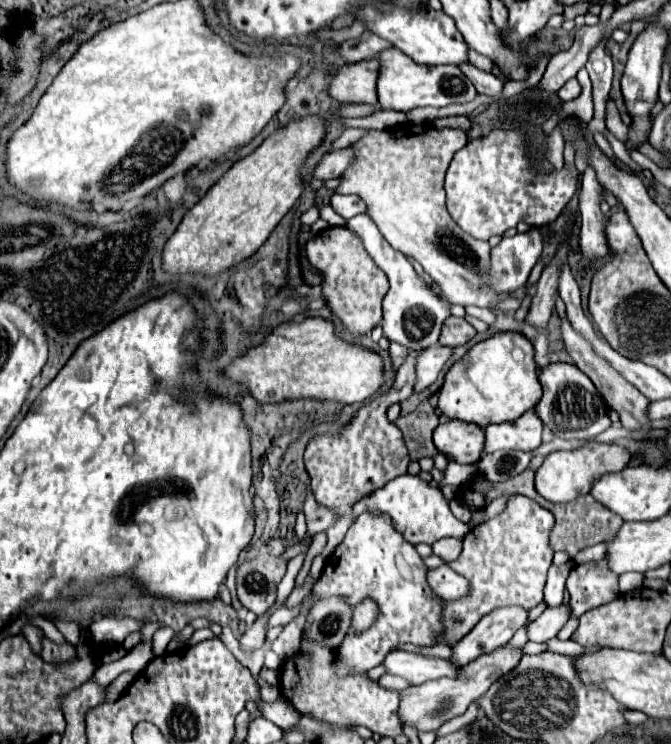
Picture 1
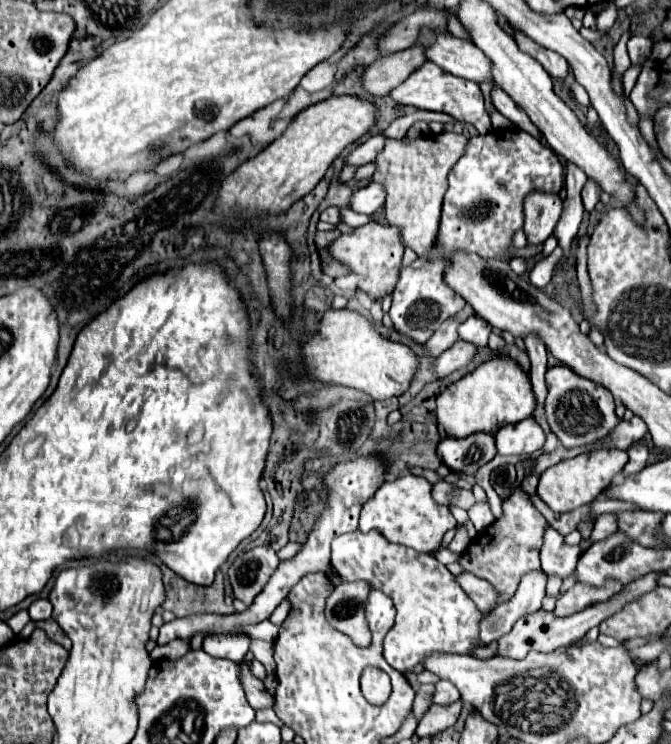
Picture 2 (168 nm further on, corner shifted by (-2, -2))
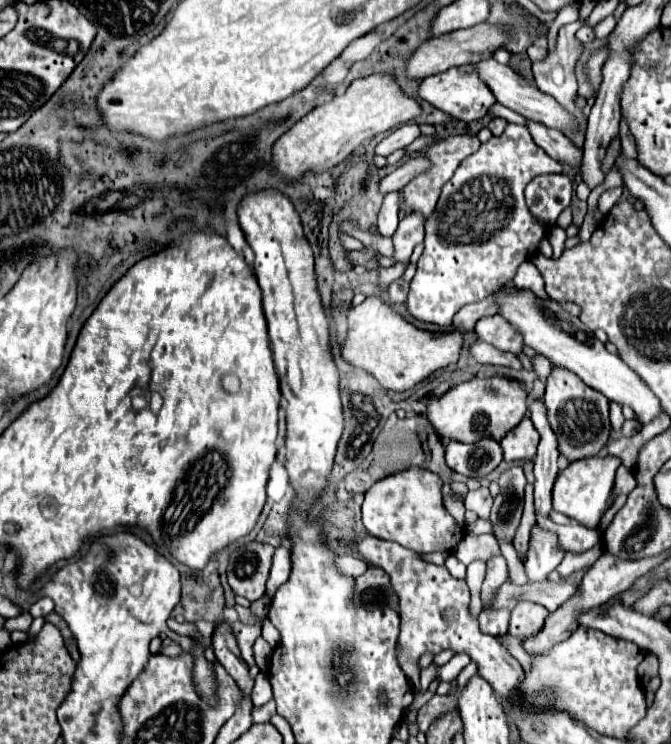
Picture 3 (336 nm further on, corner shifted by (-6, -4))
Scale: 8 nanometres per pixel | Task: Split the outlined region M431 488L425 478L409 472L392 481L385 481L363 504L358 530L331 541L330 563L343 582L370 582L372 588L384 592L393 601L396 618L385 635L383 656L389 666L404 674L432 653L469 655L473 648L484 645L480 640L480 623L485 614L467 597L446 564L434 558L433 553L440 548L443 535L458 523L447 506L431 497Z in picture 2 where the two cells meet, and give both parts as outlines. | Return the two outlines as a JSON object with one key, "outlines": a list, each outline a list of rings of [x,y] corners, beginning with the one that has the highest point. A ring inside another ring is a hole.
{"outlines":[[[[405,473],[392,481],[385,481],[363,504],[358,529],[361,533],[376,530],[386,541],[413,548],[417,552],[435,553],[443,535],[457,526],[451,510],[432,498],[432,485],[421,476]]],[[[358,529],[331,541],[330,563],[343,582],[370,582],[372,588],[384,592],[393,601],[396,618],[391,630],[385,635],[383,656],[395,670],[405,674],[432,653],[469,655],[473,648],[484,645],[480,640],[480,623],[485,614],[467,597],[446,564],[437,561],[432,553],[417,552],[413,548],[392,544],[376,530],[361,533]]]]}

